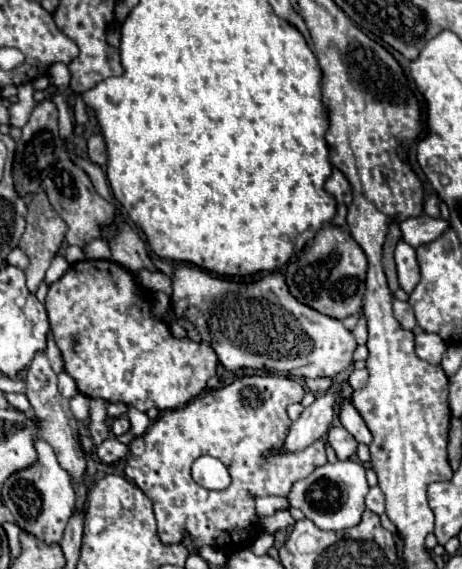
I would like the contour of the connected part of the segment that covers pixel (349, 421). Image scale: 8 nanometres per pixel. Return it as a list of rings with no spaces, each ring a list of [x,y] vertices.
[[[343,402],[339,408],[339,422],[343,424],[343,428],[357,440],[363,444],[371,442],[371,432],[365,424],[365,420],[361,418],[361,414],[355,410],[355,406],[351,402]]]

